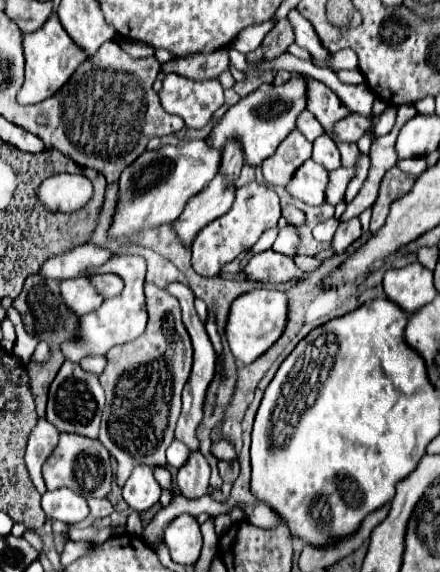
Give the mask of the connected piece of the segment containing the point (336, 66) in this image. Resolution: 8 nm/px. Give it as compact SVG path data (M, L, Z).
M342 49L342 51L330 53L328 61L316 61L316 59L312 59L312 63L316 67L332 69L334 73L342 71L342 69L358 69L358 59L356 59L356 53L352 49Z

